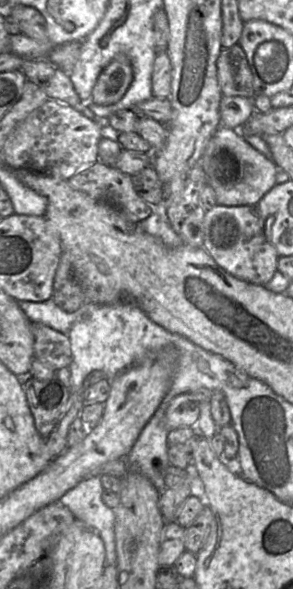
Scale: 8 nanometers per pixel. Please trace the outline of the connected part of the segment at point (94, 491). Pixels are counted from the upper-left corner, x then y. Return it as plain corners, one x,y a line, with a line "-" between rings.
100,476
87,477
64,493
58,503
69,509
76,521
94,530
105,547
106,566
117,564
115,547
115,512
102,500
104,488

